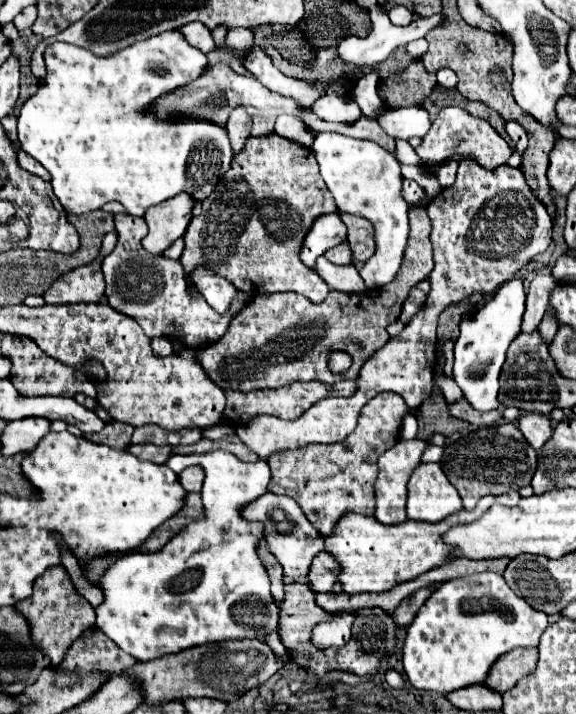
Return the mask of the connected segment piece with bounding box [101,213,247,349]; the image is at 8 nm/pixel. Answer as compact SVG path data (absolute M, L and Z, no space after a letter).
M115 215L115 229L119 235L117 247L103 259L103 277L105 277L105 297L107 303L127 315L135 317L147 337L165 337L177 339L183 343L183 349L201 349L219 341L235 315L245 307L247 293L237 291L231 307L221 315L207 305L201 295L187 293L187 279L183 265L179 261L167 259L165 255L151 255L143 249L141 239L147 235L147 223L143 217L131 215Z

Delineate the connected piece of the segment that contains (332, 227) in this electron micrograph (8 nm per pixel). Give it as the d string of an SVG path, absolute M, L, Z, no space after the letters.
M339 213L319 215L319 219L315 219L315 223L311 225L311 231L307 231L307 239L303 239L303 247L299 251L301 263L315 271L315 259L327 249L339 245L345 237L347 227L341 221Z

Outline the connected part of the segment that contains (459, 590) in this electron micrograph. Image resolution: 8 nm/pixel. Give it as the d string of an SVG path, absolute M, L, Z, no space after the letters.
M485 571L445 581L435 587L407 627L401 649L403 673L411 687L437 693L483 683L497 657L525 643L539 643L545 627L547 615L523 603L497 573Z

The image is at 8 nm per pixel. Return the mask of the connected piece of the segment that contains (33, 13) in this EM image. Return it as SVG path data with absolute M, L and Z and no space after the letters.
M31 5L31 7L25 7L25 9L13 19L13 23L15 23L15 27L17 27L19 31L23 31L23 29L29 29L29 27L35 23L35 19L37 19L37 7Z

